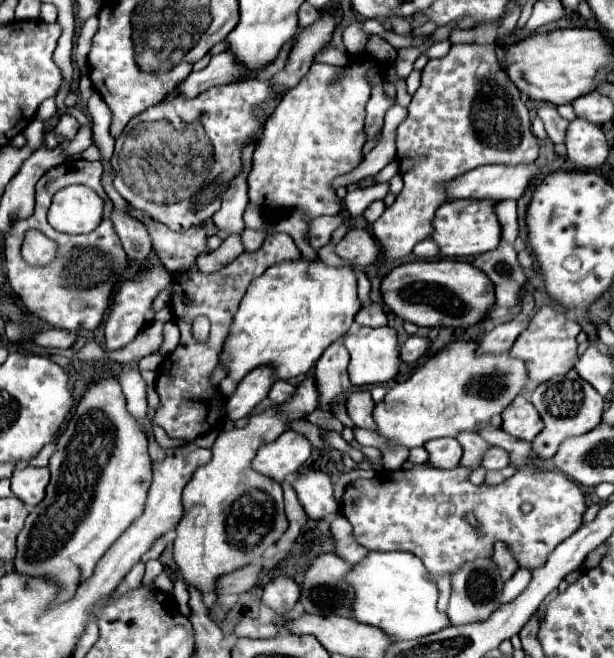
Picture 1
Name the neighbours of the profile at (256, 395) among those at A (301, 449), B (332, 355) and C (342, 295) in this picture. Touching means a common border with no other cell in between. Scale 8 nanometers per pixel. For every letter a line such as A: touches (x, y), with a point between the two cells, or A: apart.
A: apart
B: apart
C: touches (261, 365)

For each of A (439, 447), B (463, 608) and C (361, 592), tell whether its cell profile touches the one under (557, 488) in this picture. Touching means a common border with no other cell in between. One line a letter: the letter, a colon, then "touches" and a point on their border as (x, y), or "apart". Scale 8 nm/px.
A: touches (442, 468)
B: touches (470, 561)
C: touches (411, 554)

